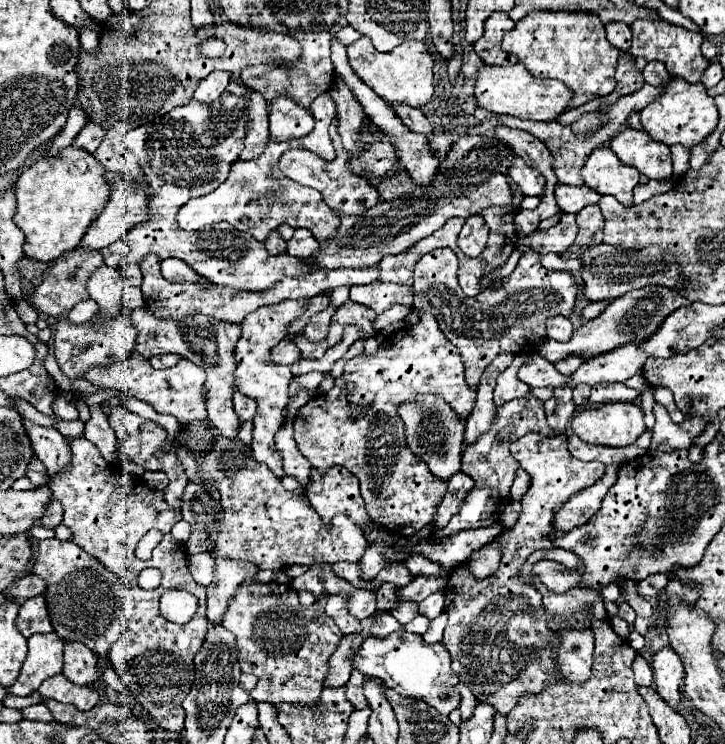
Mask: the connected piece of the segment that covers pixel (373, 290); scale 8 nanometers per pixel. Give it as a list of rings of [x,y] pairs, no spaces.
[[[371,283],[371,285],[353,285],[353,301],[375,309],[377,313],[385,311],[387,307],[401,303],[413,305],[413,288],[397,283]]]

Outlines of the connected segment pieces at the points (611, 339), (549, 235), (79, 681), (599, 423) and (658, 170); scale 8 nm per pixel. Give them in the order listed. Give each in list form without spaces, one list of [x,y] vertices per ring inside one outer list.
[[[655,285],[641,287],[637,291],[629,291],[621,297],[617,297],[617,299],[613,299],[601,311],[601,315],[587,321],[579,329],[575,329],[573,337],[569,341],[561,343],[561,341],[555,341],[555,339],[547,339],[539,347],[539,351],[549,363],[557,363],[557,361],[573,357],[573,355],[581,357],[581,359],[593,359],[597,355],[605,355],[605,353],[609,353],[617,347],[623,347],[623,345],[631,345],[631,343],[639,345],[641,341],[649,339],[661,327],[661,323],[665,321],[665,317],[671,311],[675,311],[677,307],[683,307],[683,305],[689,305],[689,301],[683,299],[677,291],[671,291],[671,289],[665,289],[665,287],[655,287]]]
[[[561,215],[561,221],[547,229],[547,231],[539,231],[535,229],[531,235],[523,237],[525,243],[529,243],[535,251],[539,253],[565,253],[577,235],[577,223],[575,223],[575,215]]]
[[[65,641],[65,669],[63,675],[75,685],[91,685],[99,677],[97,655],[77,641]]]
[[[607,403],[589,407],[573,417],[573,433],[593,445],[625,447],[645,431],[643,411],[633,403]]]
[[[625,127],[609,141],[609,149],[649,179],[669,179],[673,175],[669,147],[653,141],[645,131]]]

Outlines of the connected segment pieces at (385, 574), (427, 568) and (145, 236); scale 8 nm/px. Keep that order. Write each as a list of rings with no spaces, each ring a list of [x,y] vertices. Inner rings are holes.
[[[391,563],[389,567],[383,567],[381,573],[377,573],[377,579],[393,583],[395,587],[405,587],[411,581],[411,575],[403,567],[403,563]]]
[[[411,555],[407,561],[405,561],[405,567],[413,573],[413,575],[439,575],[443,569],[439,563],[433,563],[429,561],[427,557],[423,555]]]
[[[231,81],[223,95],[225,97],[219,97],[213,103],[199,103],[191,99],[187,105],[169,111],[161,119],[129,131],[125,139],[127,149],[137,155],[151,195],[149,223],[133,227],[125,239],[133,259],[141,259],[141,255],[147,253],[155,253],[161,259],[175,257],[185,261],[215,285],[229,285],[241,291],[263,291],[285,277],[307,275],[309,271],[315,271],[315,267],[303,263],[297,257],[291,257],[289,253],[281,253],[277,257],[269,255],[261,241],[241,231],[230,231],[233,228],[225,221],[211,226],[207,231],[195,233],[179,229],[175,221],[177,211],[189,199],[215,191],[227,179],[231,161],[235,161],[243,149],[249,123],[245,115],[245,109],[249,107],[249,89]],[[219,129],[227,129],[227,135],[219,135]],[[212,229],[227,233],[211,233]]]

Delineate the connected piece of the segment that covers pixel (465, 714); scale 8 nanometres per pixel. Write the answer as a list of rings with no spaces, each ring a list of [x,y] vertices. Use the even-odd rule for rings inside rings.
[[[459,683],[459,685],[457,685],[457,689],[461,691],[461,697],[463,697],[461,707],[459,707],[459,711],[461,711],[461,719],[463,719],[463,721],[467,721],[467,719],[471,719],[471,715],[473,715],[473,709],[475,709],[475,705],[477,705],[477,699],[473,697],[471,689],[469,689],[469,687],[465,687],[463,683]]]

